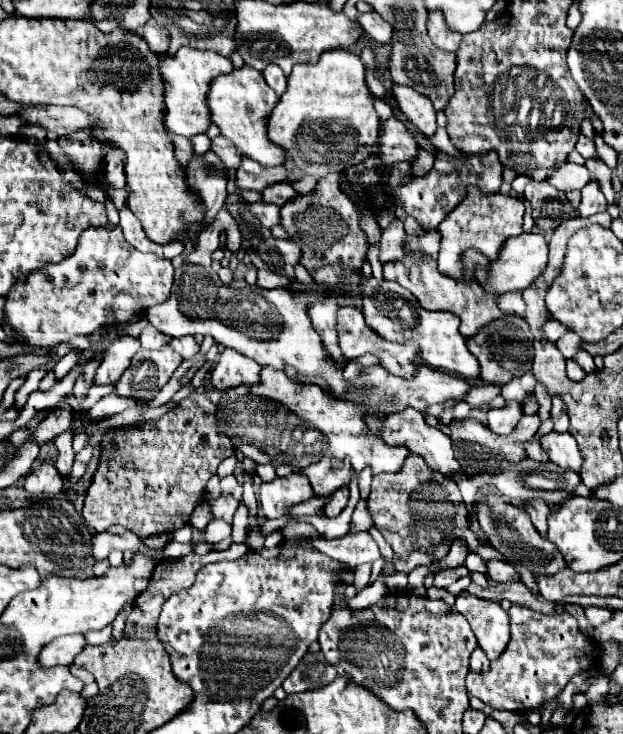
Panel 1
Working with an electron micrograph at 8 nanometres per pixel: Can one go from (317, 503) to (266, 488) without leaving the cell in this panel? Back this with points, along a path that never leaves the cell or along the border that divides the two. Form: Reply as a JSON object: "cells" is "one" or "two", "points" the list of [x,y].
{"cells":"two","points":[[286,516],[286,514],[294,505],[299,504],[300,502],[307,501],[312,497],[313,494]]}

